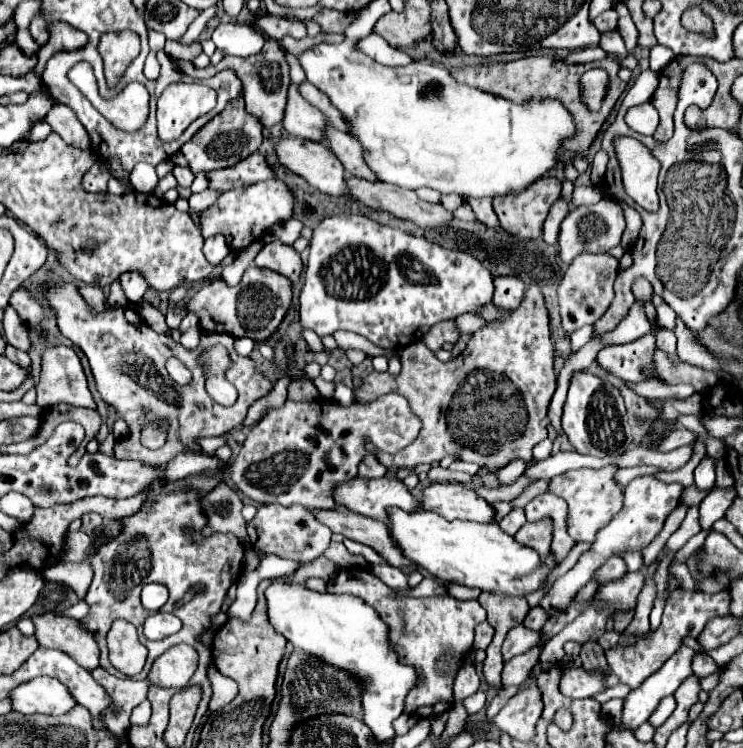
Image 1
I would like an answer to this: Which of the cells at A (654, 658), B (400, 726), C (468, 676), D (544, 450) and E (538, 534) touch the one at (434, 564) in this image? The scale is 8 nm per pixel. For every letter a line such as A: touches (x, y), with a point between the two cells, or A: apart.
A: apart
B: apart
C: apart
D: apart
E: touches (531, 548)

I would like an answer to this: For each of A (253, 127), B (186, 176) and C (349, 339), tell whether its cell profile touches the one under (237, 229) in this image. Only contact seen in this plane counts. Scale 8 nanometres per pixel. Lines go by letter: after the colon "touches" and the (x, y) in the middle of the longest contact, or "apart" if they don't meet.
A: apart
B: apart
C: apart

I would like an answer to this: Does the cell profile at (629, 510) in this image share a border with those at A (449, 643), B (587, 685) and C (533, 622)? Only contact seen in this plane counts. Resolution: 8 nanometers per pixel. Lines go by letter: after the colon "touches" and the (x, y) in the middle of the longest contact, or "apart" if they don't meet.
A: apart
B: apart
C: touches (545, 608)

